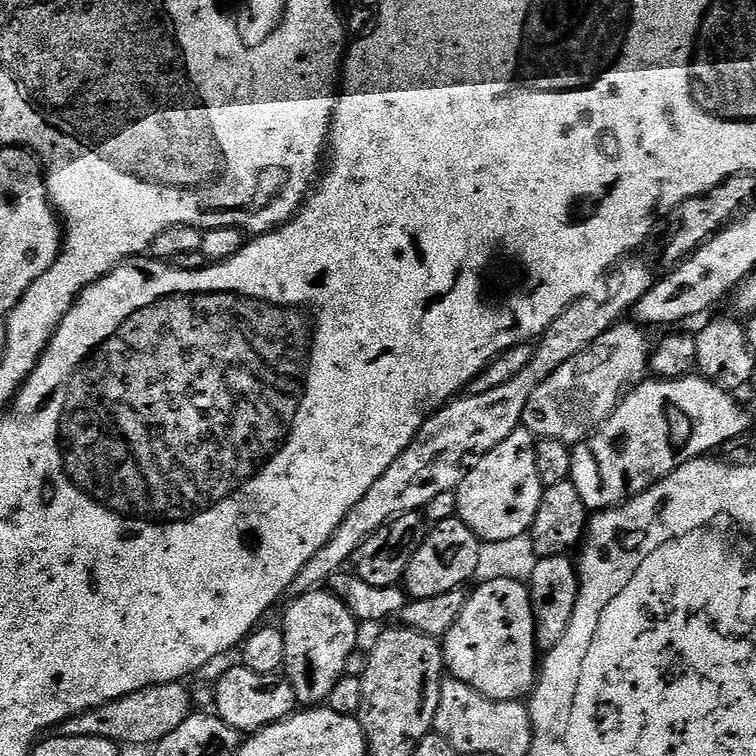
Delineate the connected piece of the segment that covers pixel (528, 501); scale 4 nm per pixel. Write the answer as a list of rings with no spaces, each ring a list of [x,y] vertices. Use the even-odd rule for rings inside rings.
[[[521,426],[510,434],[510,438],[498,442],[462,478],[456,489],[458,519],[482,542],[501,542],[525,535],[532,527],[539,503],[545,491],[538,478],[538,466],[534,463],[537,437]]]

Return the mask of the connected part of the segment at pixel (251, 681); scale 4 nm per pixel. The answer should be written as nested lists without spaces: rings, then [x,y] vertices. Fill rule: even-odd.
[[[243,666],[232,668],[214,684],[214,712],[221,716],[234,731],[241,734],[260,732],[266,726],[285,720],[297,711],[296,695],[283,675],[254,674]]]

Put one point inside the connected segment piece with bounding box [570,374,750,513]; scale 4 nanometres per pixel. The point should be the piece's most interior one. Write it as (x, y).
(661, 425)

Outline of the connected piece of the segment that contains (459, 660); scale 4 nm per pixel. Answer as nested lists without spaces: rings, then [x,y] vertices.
[[[486,581],[474,588],[465,599],[458,622],[442,638],[447,671],[451,679],[466,682],[491,700],[523,701],[538,679],[532,597],[518,581]]]

